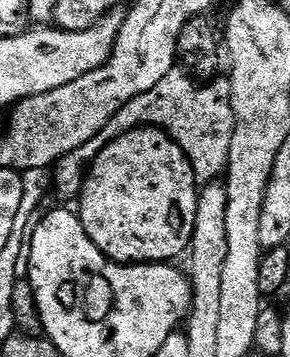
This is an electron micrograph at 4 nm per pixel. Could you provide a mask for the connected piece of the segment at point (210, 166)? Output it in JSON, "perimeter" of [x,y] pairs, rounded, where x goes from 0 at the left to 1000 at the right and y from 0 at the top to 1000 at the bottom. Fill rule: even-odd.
{"perimeter":[[[603,188],[497,266],[428,289],[414,311],[303,401],[248,423],[190,462],[183,476],[183,527],[221,552],[266,555],[286,529],[297,490],[331,434],[372,412],[414,378],[459,361],[528,356],[586,375],[586,387],[634,423],[669,473],[669,493],[697,513],[738,513],[776,487],[779,459],[793,451],[793,403],[807,375],[807,314],[793,275],[790,224],[728,224],[686,232],[638,190]]]}

